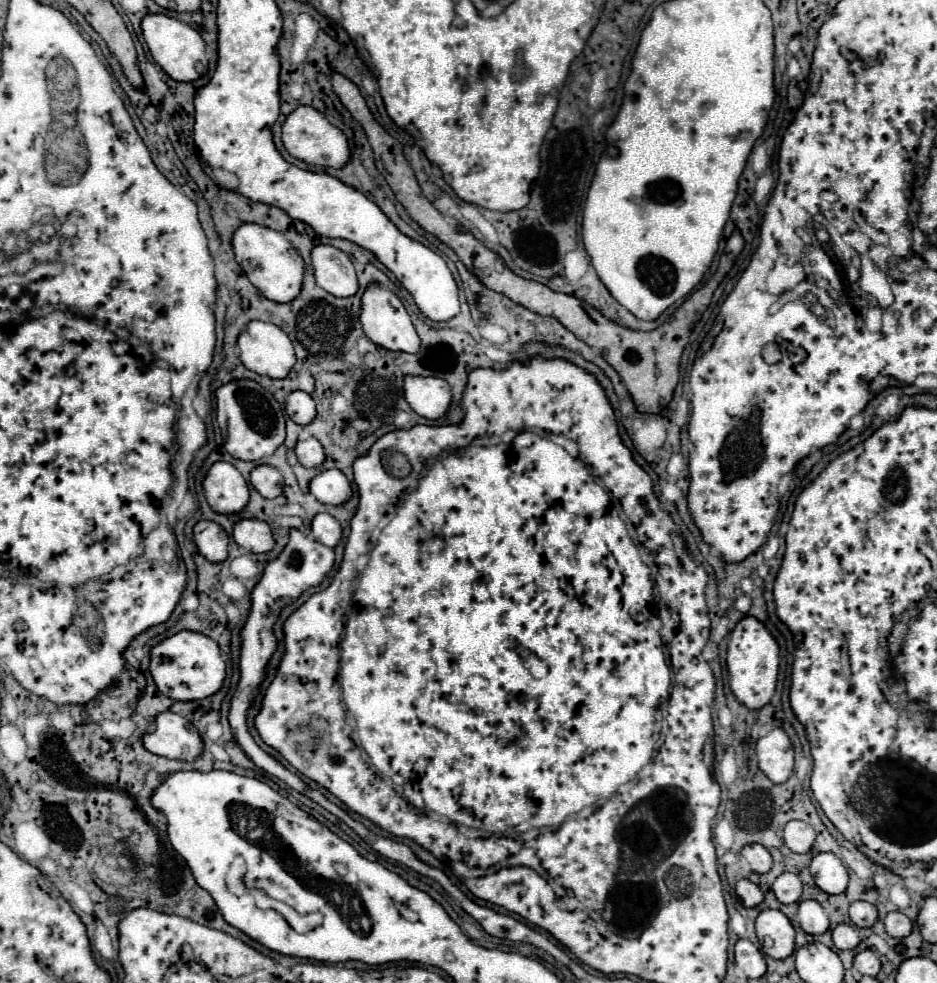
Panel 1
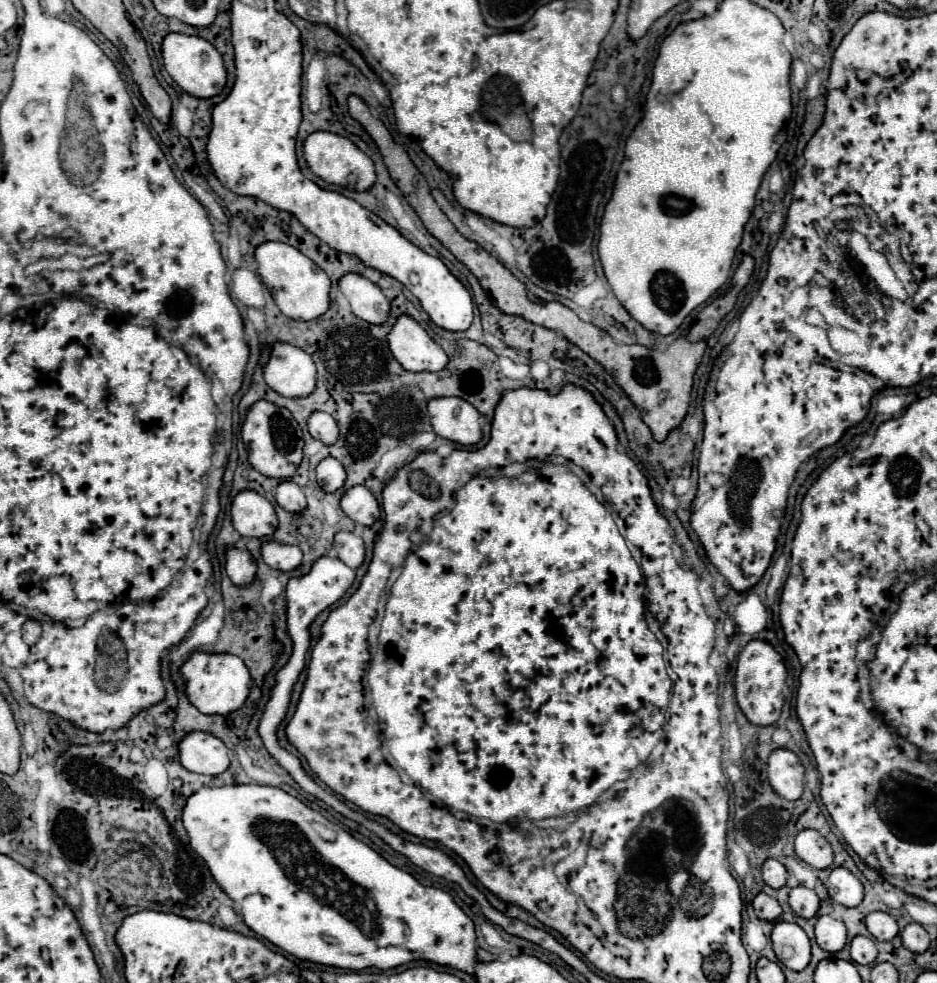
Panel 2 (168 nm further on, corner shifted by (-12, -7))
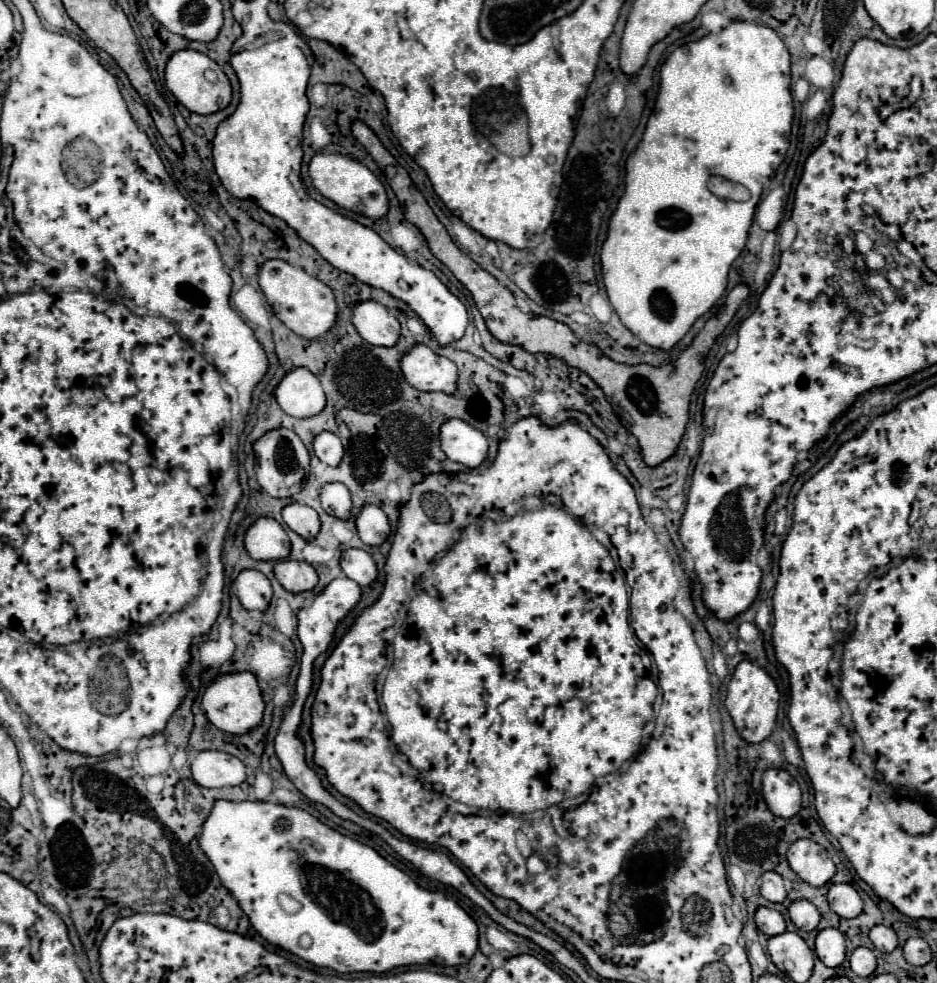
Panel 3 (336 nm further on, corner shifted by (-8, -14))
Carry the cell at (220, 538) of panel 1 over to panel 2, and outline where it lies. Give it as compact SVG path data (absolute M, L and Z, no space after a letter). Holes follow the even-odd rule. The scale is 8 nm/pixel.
M226 547L226 573L234 585L248 585L256 575L256 561L248 549Z

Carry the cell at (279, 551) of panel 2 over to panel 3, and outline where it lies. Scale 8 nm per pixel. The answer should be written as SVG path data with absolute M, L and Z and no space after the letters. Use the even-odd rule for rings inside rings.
M282 560L276 564L274 574L278 582L288 592L308 592L318 584L318 574L312 564L296 562L296 560Z

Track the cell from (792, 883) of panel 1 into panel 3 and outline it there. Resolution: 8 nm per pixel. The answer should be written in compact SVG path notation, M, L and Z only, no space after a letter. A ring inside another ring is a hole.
M794 900L788 908L788 914L790 914L792 922L796 924L796 928L804 930L804 932L816 930L816 926L820 922L818 908L808 900Z

